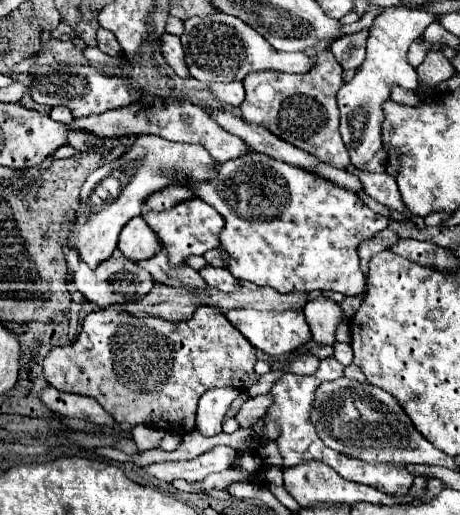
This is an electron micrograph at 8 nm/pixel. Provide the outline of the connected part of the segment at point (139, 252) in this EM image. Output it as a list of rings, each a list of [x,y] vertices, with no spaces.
[[[135,216],[129,224],[125,224],[119,236],[119,250],[129,260],[147,260],[161,248],[157,234],[149,228],[143,216]]]

